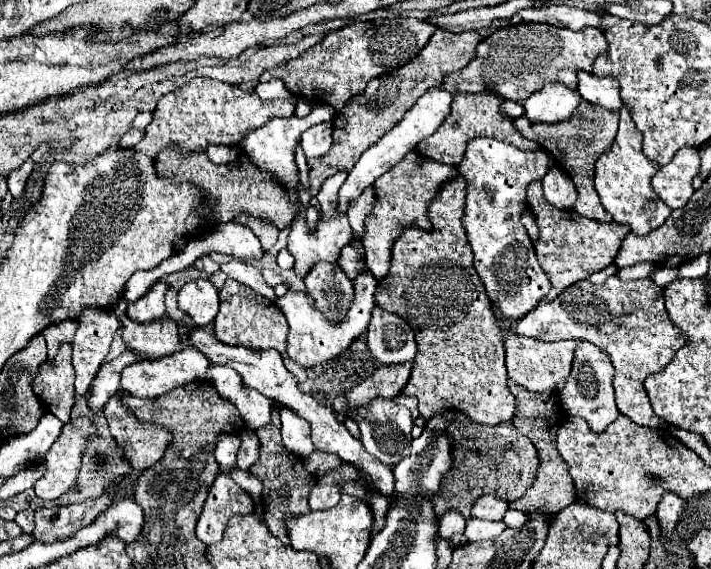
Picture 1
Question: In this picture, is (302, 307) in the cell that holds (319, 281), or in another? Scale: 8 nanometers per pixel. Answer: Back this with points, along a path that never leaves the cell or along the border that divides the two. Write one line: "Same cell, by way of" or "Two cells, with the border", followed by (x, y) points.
Two cells, with the border (305, 292), (307, 297), (313, 300), (313, 305), (325, 316), (325, 319), (334, 324), (340, 322)

